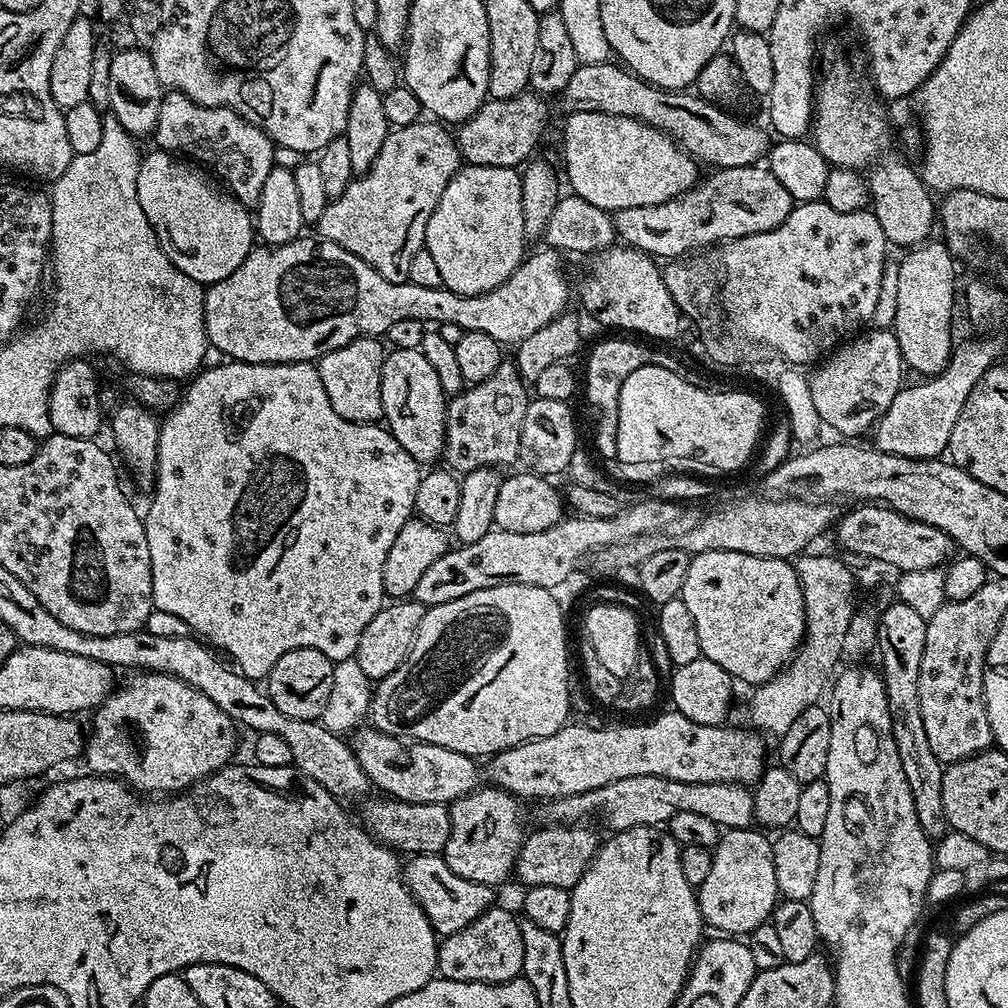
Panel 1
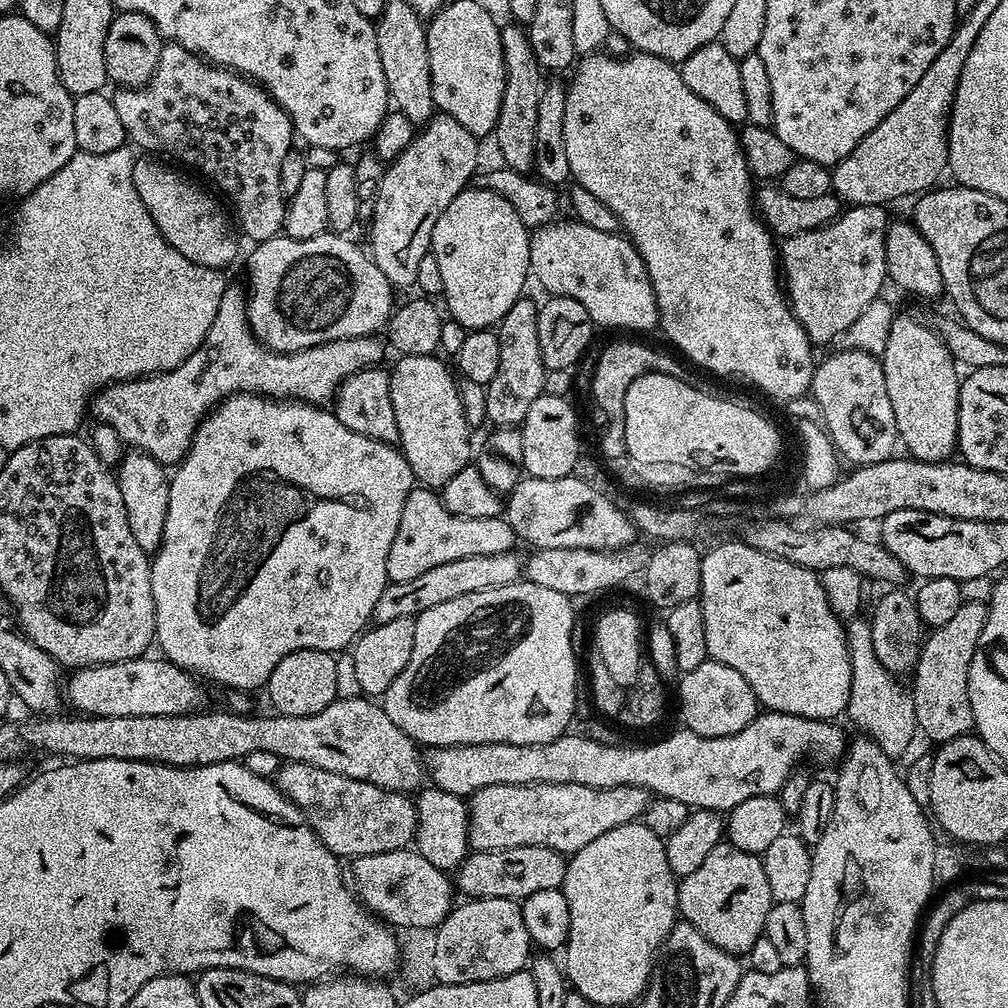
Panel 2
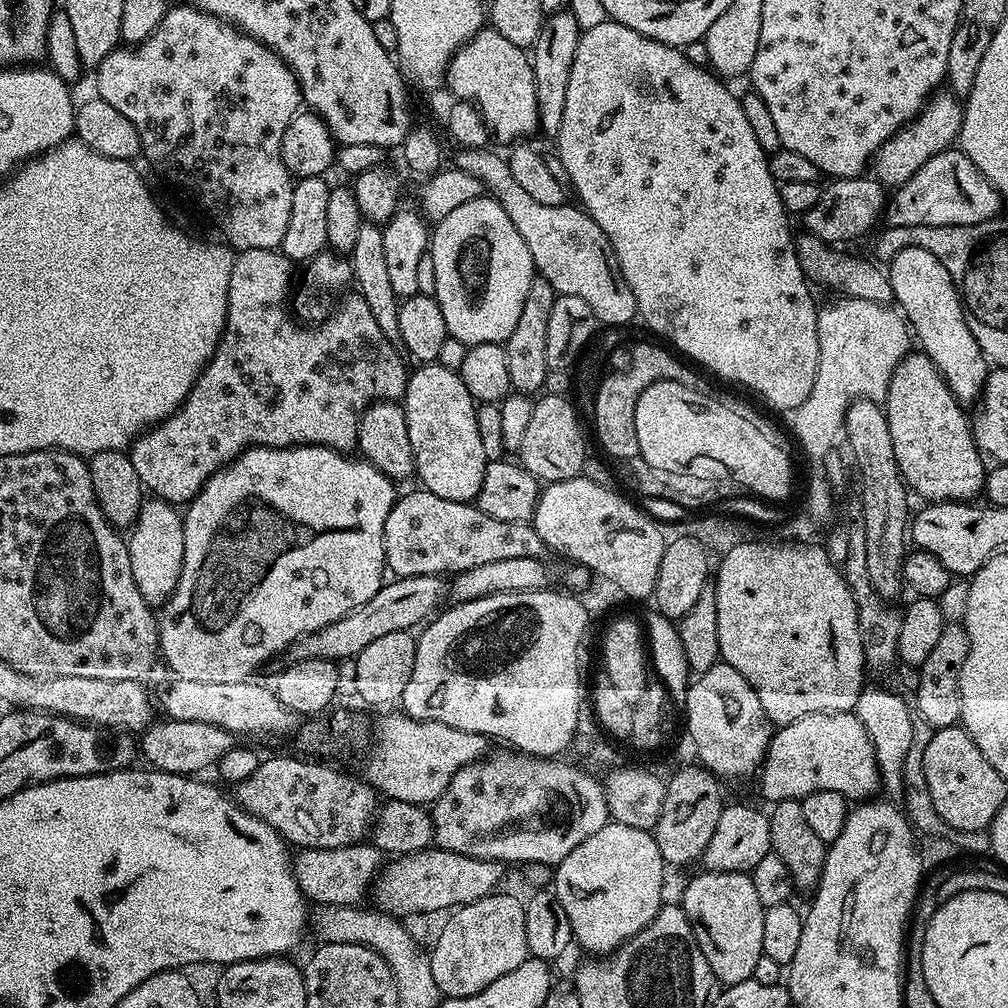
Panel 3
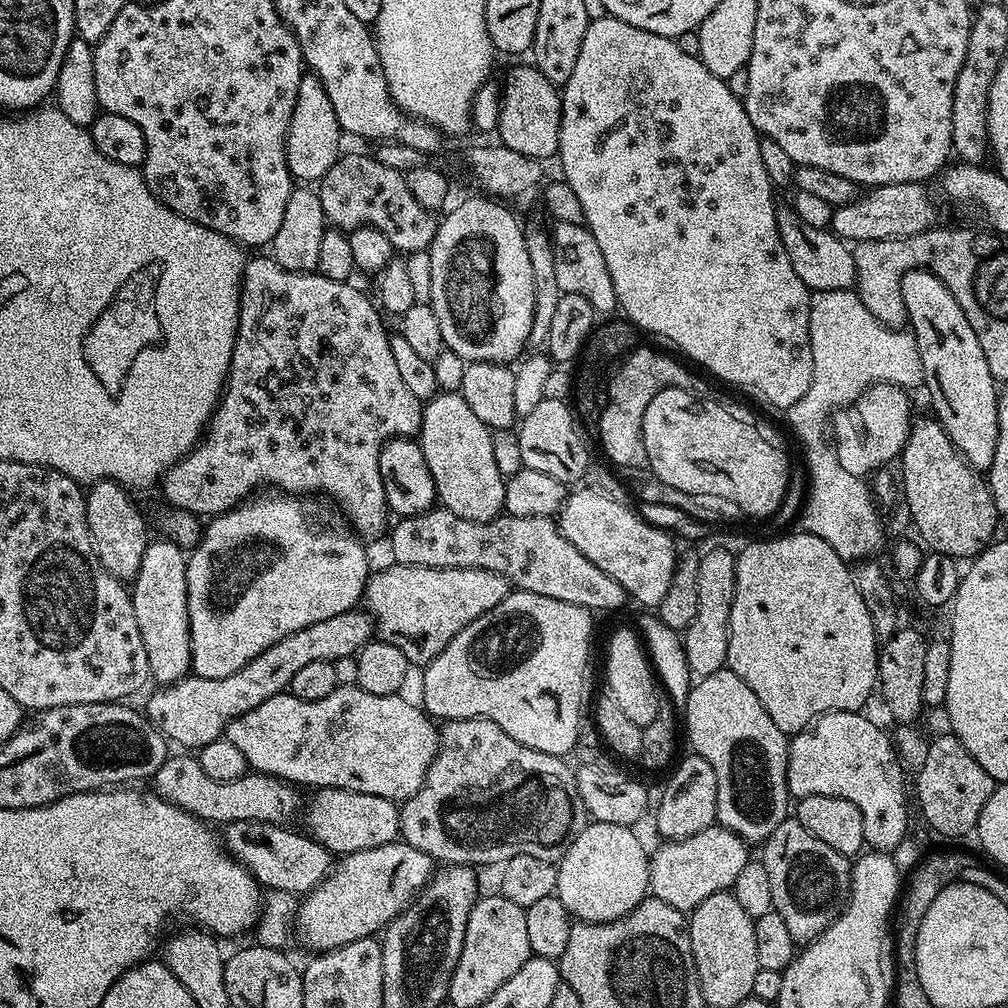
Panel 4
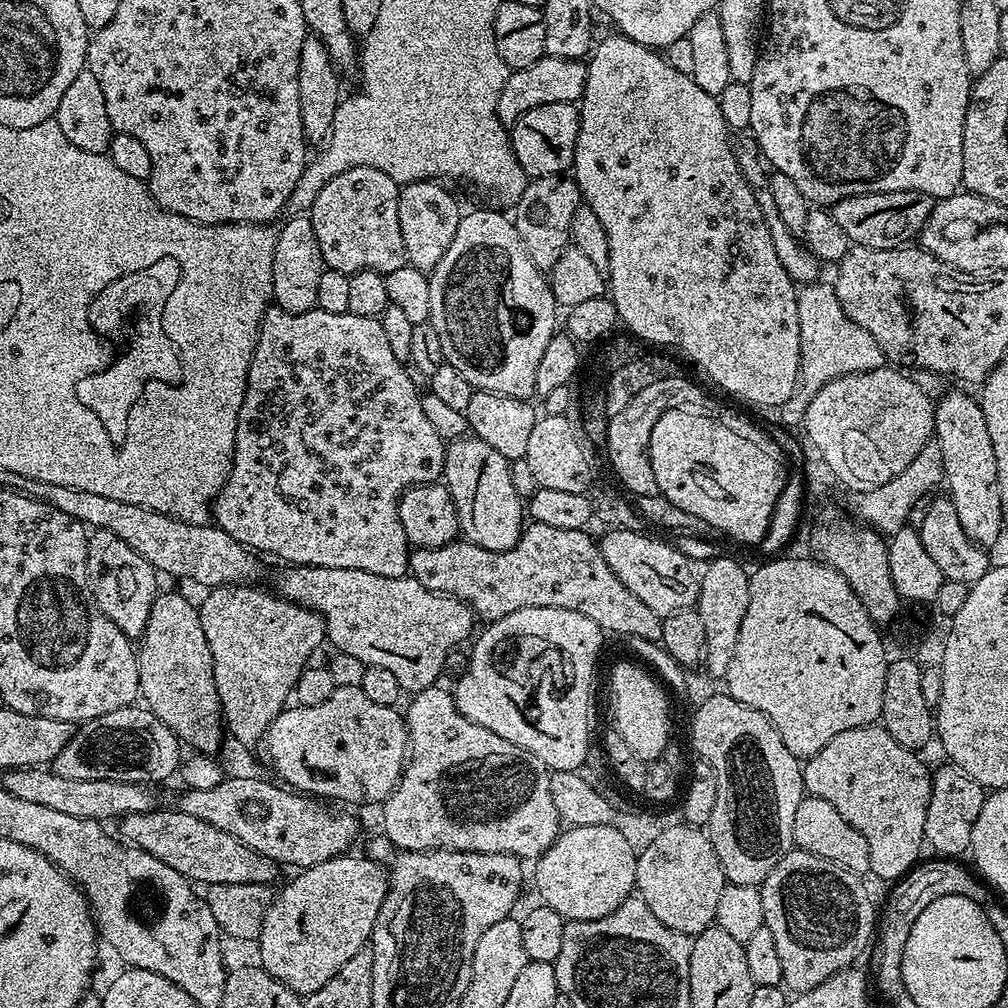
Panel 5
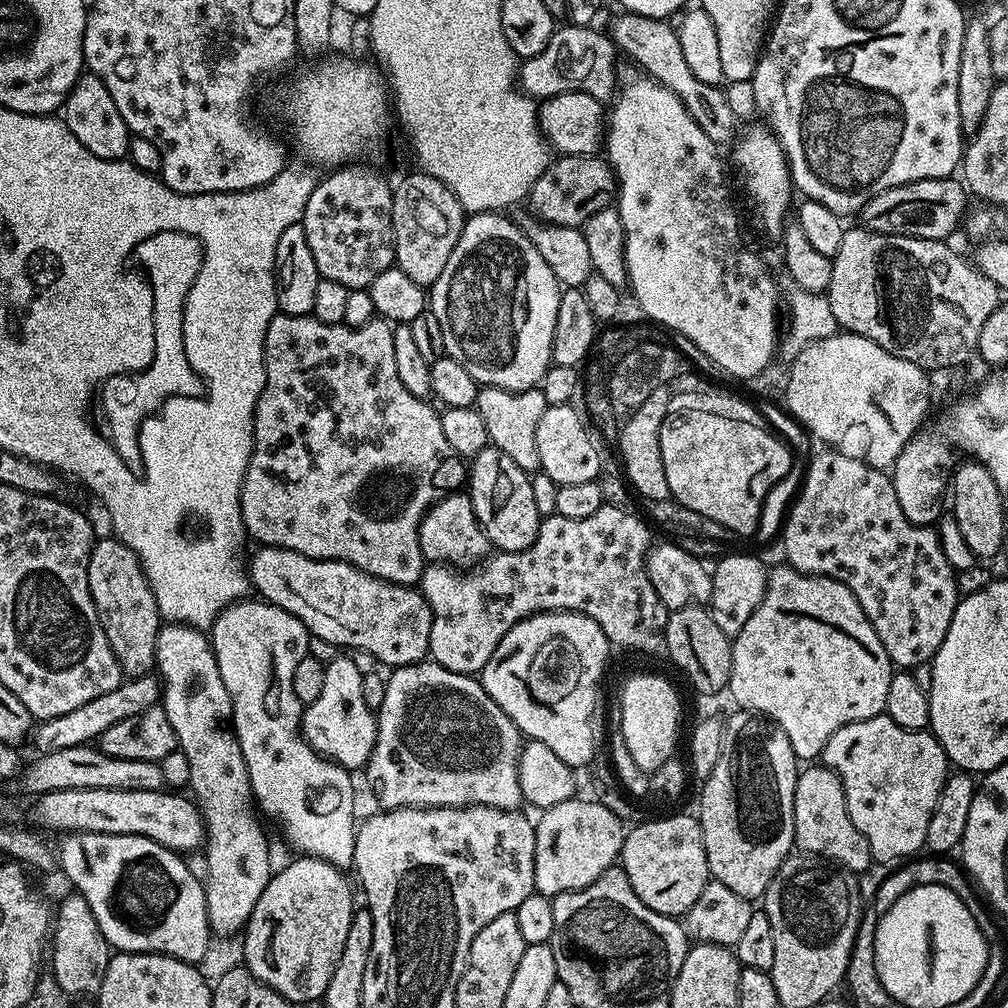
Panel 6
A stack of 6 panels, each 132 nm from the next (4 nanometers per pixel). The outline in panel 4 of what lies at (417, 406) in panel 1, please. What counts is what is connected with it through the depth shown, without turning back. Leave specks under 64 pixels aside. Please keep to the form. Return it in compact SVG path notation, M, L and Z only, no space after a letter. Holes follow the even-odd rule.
M437 391L436 395L423 405L423 410L418 443L426 458L426 466L430 466L430 478L434 478L437 501L454 514L458 514L458 518L474 522L486 522L501 515L504 512L506 478L494 463L493 429L488 428L474 415L474 410L466 406L464 397L459 392Z

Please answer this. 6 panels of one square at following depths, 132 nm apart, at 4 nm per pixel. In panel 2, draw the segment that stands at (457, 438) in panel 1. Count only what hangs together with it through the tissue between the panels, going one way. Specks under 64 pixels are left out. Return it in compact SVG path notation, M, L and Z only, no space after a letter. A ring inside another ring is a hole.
M518 298L514 306L500 317L498 331L498 374L487 384L487 423L498 428L515 428L523 425L526 410L530 410L534 398L544 395L545 366L542 362L542 346L538 346L537 301Z

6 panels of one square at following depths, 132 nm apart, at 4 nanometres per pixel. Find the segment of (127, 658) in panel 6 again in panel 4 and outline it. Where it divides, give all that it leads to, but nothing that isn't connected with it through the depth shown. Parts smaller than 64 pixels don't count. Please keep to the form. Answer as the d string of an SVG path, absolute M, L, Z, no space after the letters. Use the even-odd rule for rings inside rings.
M97 480L87 489L86 506L87 528L91 532L92 545L98 554L103 568L112 576L125 582L135 579L142 562L142 554L150 543L146 522L136 504L131 500L129 489L116 480Z

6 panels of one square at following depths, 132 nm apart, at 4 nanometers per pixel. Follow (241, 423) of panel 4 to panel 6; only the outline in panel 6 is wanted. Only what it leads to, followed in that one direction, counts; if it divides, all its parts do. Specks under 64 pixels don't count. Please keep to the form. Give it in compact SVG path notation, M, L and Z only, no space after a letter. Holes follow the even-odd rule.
M278 314L266 330L264 343L264 388L256 403L256 413L252 418L252 457L240 484L240 513L244 519L244 530L264 546L298 550L311 560L341 560L366 574L376 576L391 584L416 586L424 572L426 561L418 534L424 513L437 504L443 496L459 492L466 484L465 461L446 442L442 434L440 412L428 405L427 399L410 394L398 378L394 363L393 325L387 320L373 318L361 328L350 328L347 324L327 324L309 314L306 316L285 316Z

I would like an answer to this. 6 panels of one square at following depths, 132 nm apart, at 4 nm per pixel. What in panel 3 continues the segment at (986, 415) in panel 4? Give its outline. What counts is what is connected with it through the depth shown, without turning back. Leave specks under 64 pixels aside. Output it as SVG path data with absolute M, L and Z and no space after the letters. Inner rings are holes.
M907 248L887 261L886 273L893 287L894 301L906 317L919 351L932 359L960 405L975 405L984 391L990 361L966 322L964 305L950 270L946 270L930 250Z

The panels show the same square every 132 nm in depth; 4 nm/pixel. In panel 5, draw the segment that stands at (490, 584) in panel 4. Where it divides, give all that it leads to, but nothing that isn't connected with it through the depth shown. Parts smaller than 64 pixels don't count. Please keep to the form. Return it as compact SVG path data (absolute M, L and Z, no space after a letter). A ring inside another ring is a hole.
M336 562L296 563L300 564L281 574L279 591L319 612L327 639L333 640L337 649L347 649L358 657L394 670L401 685L426 686L439 681L436 679L448 660L448 650L472 628L474 613L471 604L450 592L428 588L411 574L385 574L373 572L371 568L341 566Z

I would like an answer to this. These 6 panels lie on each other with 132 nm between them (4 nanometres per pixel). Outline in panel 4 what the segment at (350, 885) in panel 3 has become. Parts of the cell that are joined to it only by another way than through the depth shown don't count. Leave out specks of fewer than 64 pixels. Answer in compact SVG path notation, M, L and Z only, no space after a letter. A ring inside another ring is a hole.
M257 820L234 822L223 829L222 843L232 858L265 889L307 894L332 871L334 856L325 844L319 844L303 831L291 832L290 829L282 824L267 824Z

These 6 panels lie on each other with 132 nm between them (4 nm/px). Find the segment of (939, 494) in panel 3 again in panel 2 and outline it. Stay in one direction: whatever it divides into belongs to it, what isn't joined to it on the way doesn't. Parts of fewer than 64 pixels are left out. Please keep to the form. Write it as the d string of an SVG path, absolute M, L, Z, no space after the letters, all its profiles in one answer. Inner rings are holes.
M896 314L893 318L893 324L890 326L889 338L886 340L885 348L880 360L881 368L885 372L886 389L890 396L890 403L894 408L894 422L897 426L897 434L899 436L899 443L908 447L907 455L914 460L921 460L922 462L930 462L931 464L938 464L949 459L951 452L957 451L956 439L958 438L958 402L960 401L960 385L962 383L961 373L956 373L958 363L955 357L952 356L950 350L945 346L944 341L933 328L931 323L923 324L916 316L902 316Z

